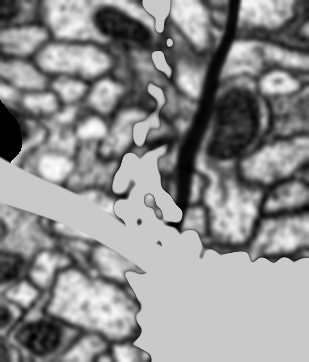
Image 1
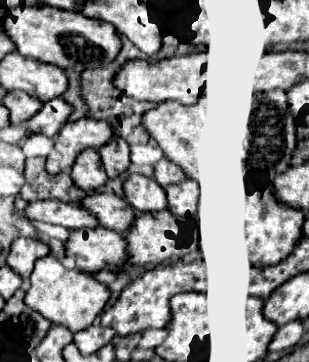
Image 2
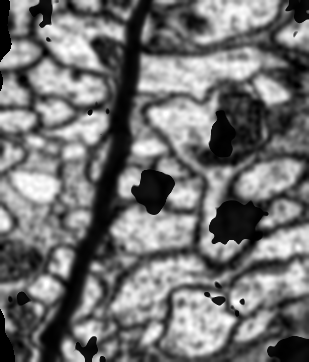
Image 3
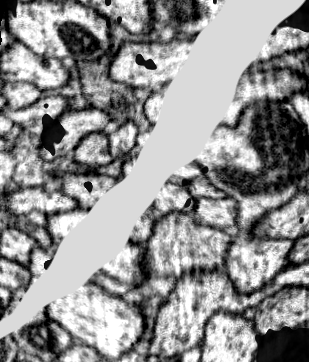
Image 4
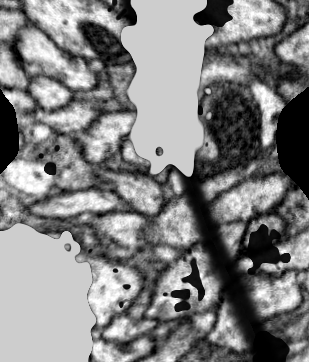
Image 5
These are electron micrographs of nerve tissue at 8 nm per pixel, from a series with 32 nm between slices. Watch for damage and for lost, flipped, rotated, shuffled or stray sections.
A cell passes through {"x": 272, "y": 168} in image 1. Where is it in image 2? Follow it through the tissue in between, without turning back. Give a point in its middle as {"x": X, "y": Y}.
{"x": 305, "y": 185}

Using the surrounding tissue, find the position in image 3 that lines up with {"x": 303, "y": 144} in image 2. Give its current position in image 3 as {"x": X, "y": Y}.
{"x": 277, "y": 138}

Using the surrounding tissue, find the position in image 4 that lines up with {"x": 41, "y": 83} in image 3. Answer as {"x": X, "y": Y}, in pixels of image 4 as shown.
{"x": 15, "y": 71}

